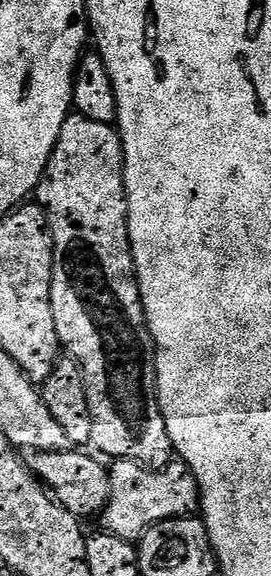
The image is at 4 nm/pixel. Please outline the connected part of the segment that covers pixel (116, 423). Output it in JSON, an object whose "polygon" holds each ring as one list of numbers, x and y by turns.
{"polygon":[[71,114,66,117,60,130,60,138,50,155,50,161,42,180,36,189,37,203,46,211,46,222,54,238,54,269,52,270,52,286,50,301,52,302,52,318,56,322,58,343,65,355,77,362,84,374,86,393,88,394,88,410,92,410,92,438,90,444,98,447,103,457,110,456,114,460,131,460,143,464,145,468,166,468,175,459,176,453,168,438,168,426,164,422,164,414,158,401,158,375,154,369,154,339,150,336,150,327,146,324,146,311,142,305,142,295,138,289,138,272,134,269,134,255,130,249,130,219,126,205,126,183,124,182,124,166,126,158,122,155,122,137,117,127,104,122,92,122,92,118]]}

